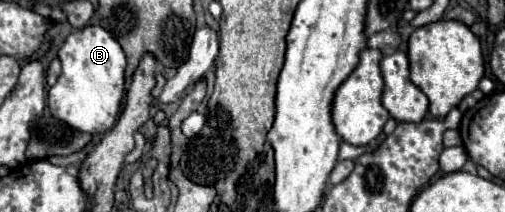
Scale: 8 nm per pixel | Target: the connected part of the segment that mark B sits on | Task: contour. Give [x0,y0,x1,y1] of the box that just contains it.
[47,25,125,135]

